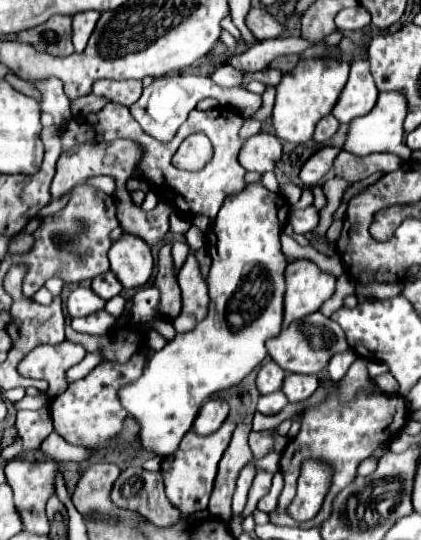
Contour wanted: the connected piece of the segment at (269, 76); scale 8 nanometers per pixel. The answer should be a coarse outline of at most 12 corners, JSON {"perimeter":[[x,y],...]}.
{"perimeter":[[270,67],[260,73],[246,73],[244,85],[258,79],[266,86],[276,86],[282,71]]}

